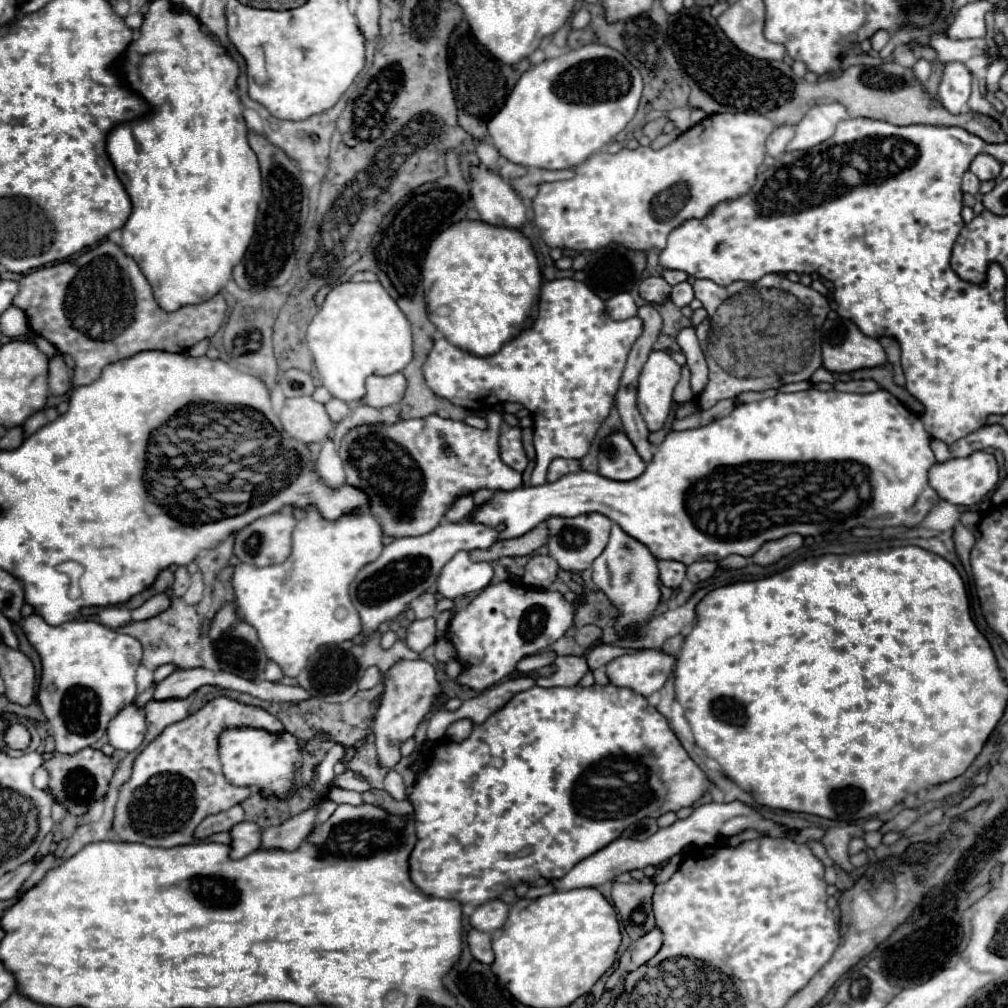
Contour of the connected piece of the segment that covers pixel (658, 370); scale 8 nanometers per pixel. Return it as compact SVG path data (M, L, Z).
M651 351L641 369L637 387L637 409L643 415L649 431L663 427L679 375L681 367L673 361L673 357L669 357L669 353Z

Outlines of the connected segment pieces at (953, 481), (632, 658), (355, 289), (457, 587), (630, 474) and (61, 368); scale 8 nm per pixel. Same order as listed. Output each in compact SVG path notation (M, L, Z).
M975 451L963 459L935 463L929 471L929 485L937 491L937 495L943 501L949 501L953 505L965 505L965 507L979 503L987 493L991 493L997 487L997 481L999 481L997 461L993 455L989 455L985 451Z
M661 651L625 653L605 665L605 675L611 685L627 687L643 697L659 691L673 671L675 657Z
M379 281L337 285L313 317L307 345L323 385L333 397L347 403L363 399L363 383L369 375L399 373L413 359L411 325Z
M459 551L441 571L437 581L437 591L447 597L455 599L465 593L477 593L485 589L493 579L493 567L487 561L471 561L467 551Z
M625 433L609 435L599 451L599 475L613 481L631 481L645 471L643 459Z
M55 357L49 361L49 389L51 389L51 395L65 395L71 389L69 371L61 357Z

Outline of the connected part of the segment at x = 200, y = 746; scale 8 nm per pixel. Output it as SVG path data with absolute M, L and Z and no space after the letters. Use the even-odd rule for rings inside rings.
M217 697L209 701L203 709L199 709L195 715L189 715L183 721L169 725L155 741L151 741L139 753L133 765L131 779L119 791L119 801L115 807L115 821L113 821L113 833L117 835L117 839L135 841L135 843L151 845L151 847L177 847L185 843L197 843L199 839L193 837L193 831L207 815L227 811L229 807L247 799L253 789L235 787L227 783L223 775L223 765L219 759L219 735L231 727L255 727L255 729L265 729L271 733L285 731L281 721L273 717L271 713L267 713L265 709L249 707L229 697Z

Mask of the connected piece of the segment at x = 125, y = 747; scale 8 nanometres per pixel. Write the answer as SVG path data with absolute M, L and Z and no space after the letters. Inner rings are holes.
M129 705L115 719L111 719L107 737L115 749L129 753L139 749L139 745L143 743L145 731L147 731L145 711L135 705Z

